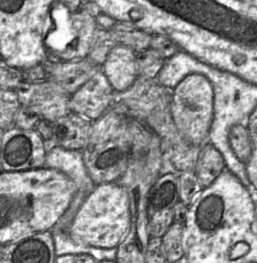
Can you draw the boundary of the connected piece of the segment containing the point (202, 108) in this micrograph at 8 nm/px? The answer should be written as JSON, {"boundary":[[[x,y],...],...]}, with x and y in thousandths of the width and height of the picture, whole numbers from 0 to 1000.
{"boundary":[[[786,281],[720,289],[665,346],[665,430],[696,502],[743,544],[786,555],[805,536],[829,456],[829,331]]]}

